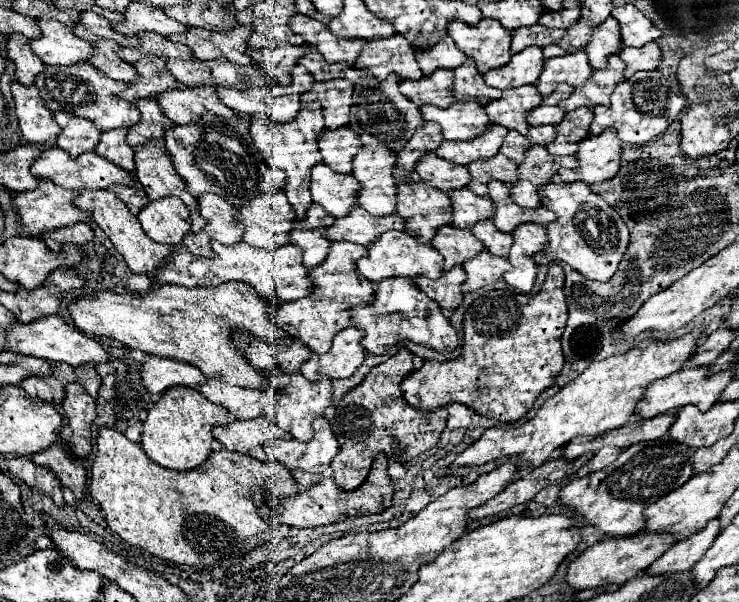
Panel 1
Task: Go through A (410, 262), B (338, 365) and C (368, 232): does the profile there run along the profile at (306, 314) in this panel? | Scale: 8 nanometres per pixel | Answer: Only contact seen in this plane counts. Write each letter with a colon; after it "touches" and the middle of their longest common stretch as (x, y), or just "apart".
A: touches (361, 273)
B: touches (331, 341)
C: touches (349, 241)

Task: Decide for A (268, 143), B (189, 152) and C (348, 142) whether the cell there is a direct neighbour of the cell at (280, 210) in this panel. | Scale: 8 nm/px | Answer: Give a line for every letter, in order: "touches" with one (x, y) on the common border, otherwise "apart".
A: touches (289, 202)
B: touches (258, 195)
C: apart

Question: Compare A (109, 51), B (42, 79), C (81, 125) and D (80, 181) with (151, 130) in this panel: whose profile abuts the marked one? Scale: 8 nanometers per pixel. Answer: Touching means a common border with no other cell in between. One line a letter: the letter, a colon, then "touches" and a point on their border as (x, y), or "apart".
A: apart
B: touches (139, 115)
C: apart
D: apart

